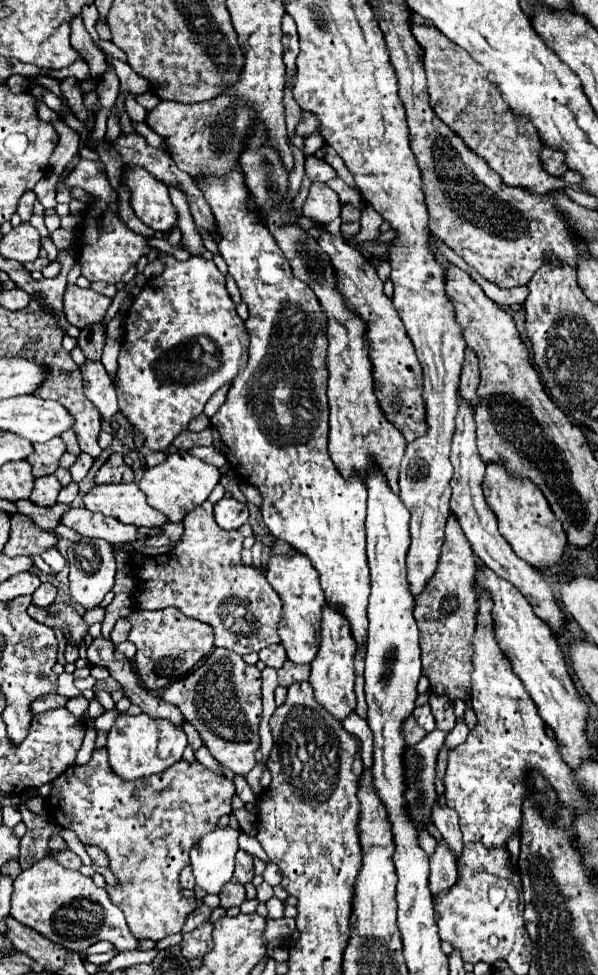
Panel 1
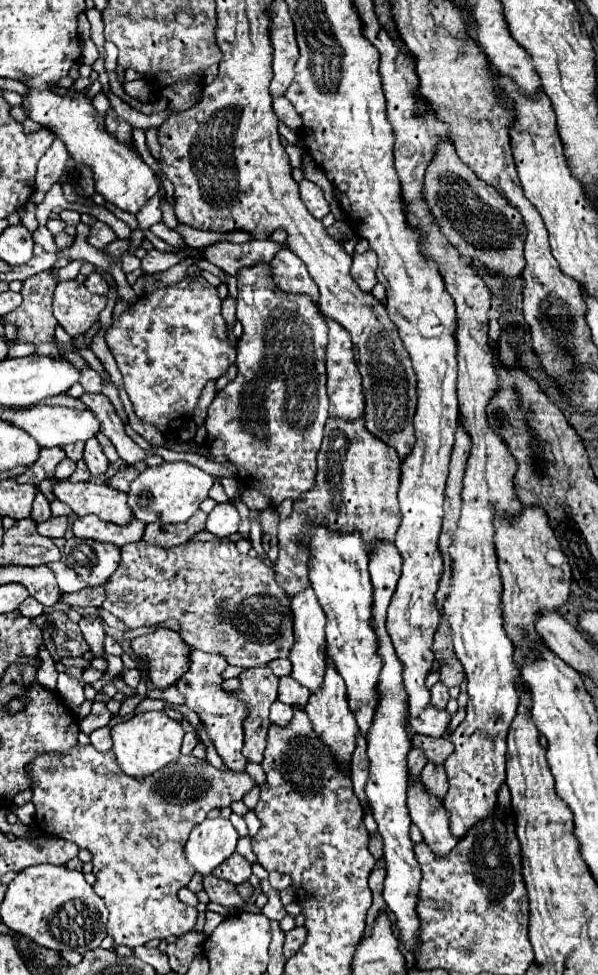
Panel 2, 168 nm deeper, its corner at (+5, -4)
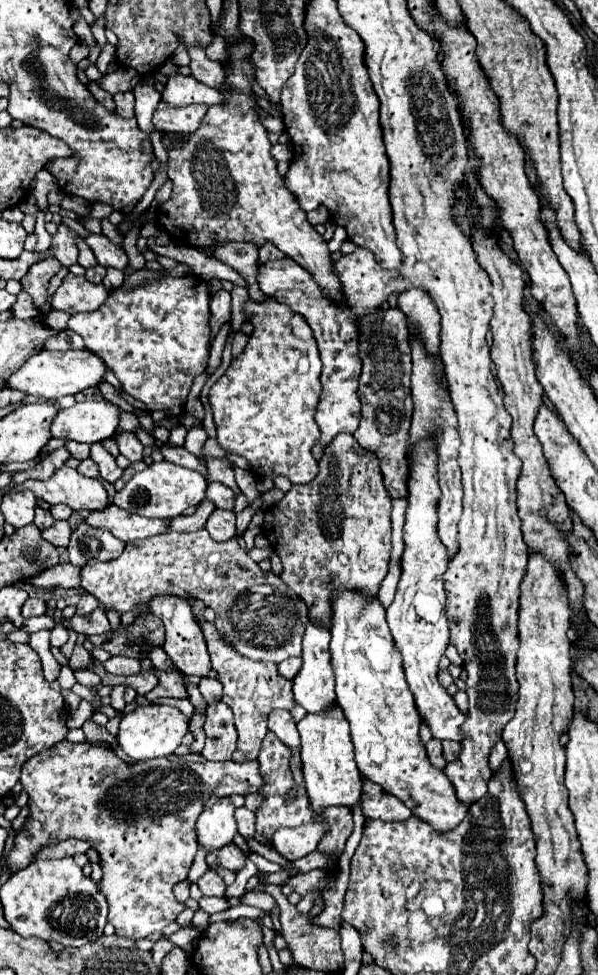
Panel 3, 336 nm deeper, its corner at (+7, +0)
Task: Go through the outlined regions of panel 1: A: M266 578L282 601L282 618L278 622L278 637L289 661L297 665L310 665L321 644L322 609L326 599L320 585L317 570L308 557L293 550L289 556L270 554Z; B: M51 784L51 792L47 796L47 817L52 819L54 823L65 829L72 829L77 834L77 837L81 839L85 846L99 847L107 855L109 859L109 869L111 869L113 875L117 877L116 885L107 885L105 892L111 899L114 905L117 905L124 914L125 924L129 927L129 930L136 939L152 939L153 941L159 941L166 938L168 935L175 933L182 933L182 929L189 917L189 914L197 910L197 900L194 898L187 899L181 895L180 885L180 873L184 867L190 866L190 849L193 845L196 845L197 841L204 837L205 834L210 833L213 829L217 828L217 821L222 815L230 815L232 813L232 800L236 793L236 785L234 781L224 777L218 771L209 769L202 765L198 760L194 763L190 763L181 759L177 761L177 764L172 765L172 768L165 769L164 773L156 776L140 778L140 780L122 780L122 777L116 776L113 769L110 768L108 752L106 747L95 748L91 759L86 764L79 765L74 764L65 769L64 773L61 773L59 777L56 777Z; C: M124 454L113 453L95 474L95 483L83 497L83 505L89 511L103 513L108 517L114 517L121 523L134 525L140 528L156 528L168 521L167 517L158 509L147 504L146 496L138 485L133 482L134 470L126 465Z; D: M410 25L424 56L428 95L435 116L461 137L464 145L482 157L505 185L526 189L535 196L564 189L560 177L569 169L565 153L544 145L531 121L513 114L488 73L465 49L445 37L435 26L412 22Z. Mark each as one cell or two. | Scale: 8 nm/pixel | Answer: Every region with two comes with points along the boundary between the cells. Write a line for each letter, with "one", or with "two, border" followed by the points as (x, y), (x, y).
A: one
B: one
C: two, border (132, 482), (114, 483), (96, 484)
D: two, border (544, 145), (538, 154), (540, 164), (551, 175), (559, 178)

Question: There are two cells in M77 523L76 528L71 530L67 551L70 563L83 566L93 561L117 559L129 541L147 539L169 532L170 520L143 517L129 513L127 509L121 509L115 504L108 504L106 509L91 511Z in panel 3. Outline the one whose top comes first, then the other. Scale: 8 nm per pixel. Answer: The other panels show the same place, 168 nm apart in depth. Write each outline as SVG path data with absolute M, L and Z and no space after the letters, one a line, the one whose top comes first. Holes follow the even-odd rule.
M108 504L106 509L89 512L85 521L93 527L107 529L124 543L167 533L170 524L170 520L129 513L127 509L121 509L115 504Z
M84 517L77 523L76 528L71 530L71 538L67 548L70 563L83 566L93 561L111 561L111 559L117 559L122 555L126 546L124 541L114 537L107 529L88 525Z

